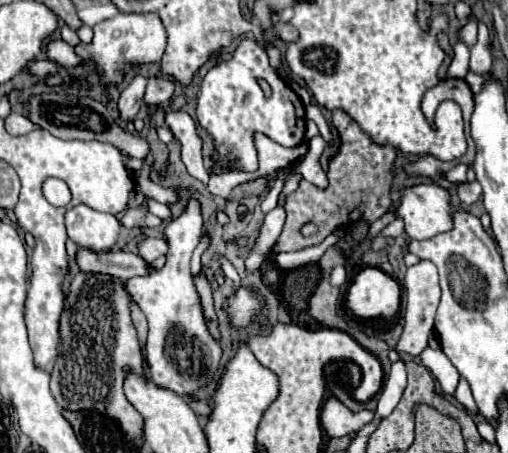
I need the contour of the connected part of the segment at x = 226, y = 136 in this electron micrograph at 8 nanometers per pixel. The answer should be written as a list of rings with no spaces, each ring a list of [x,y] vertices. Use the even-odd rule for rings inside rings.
[[[245,38],[231,60],[213,66],[203,84],[197,100],[197,122],[213,140],[213,172],[225,174],[231,170],[255,172],[257,170],[257,150],[253,146],[253,134],[263,132],[281,146],[293,147],[305,139],[305,106],[301,98],[277,76],[269,66],[267,54],[255,40]],[[259,78],[267,80],[271,86],[271,96],[265,98]]]

